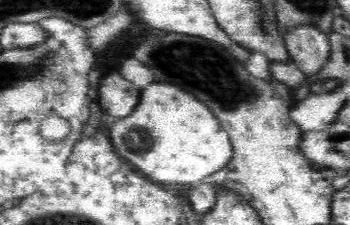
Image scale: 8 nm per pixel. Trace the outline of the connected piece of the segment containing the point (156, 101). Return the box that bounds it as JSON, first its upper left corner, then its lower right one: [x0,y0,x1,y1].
[108,81,233,185]

